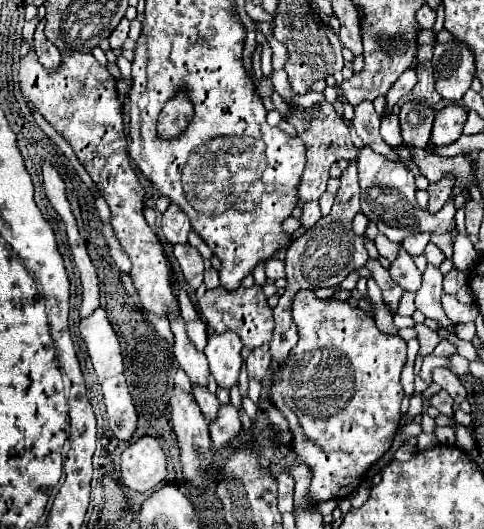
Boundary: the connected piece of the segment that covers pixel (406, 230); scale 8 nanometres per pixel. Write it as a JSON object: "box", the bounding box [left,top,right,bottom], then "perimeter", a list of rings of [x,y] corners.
{"box":[357,148,455,242],"perimeter":[[[361,148],[357,158],[359,186],[361,186],[361,212],[377,224],[379,232],[385,234],[391,242],[403,242],[411,234],[433,232],[443,234],[455,230],[455,202],[449,198],[437,214],[427,214],[415,200],[415,178],[411,168],[405,162],[387,160],[381,154],[375,154],[371,148]]]}

